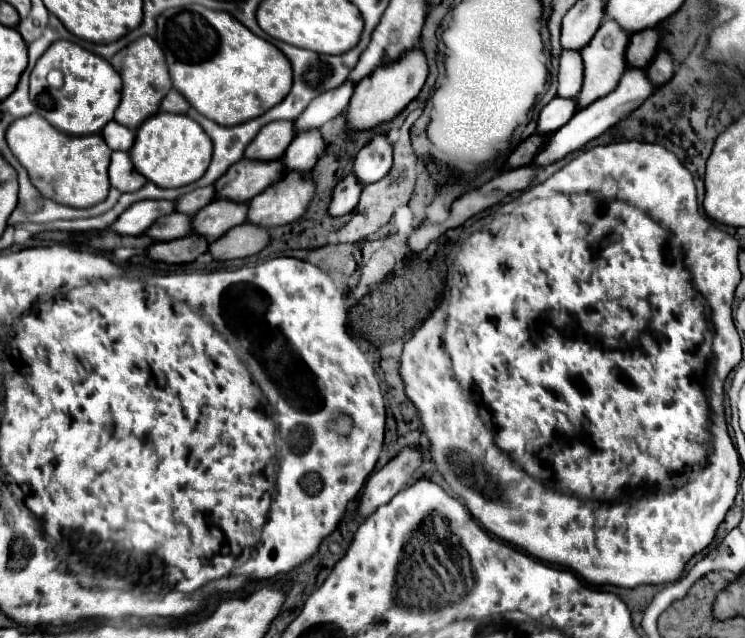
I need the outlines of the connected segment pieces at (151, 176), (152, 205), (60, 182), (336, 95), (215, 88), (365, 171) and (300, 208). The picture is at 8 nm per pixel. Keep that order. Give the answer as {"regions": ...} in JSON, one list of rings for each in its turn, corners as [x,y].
{"regions":[[[[157,112],[139,126],[135,144],[129,154],[135,170],[139,170],[139,174],[143,174],[149,182],[155,182],[161,188],[179,188],[183,184],[199,180],[205,174],[211,162],[211,152],[211,138],[193,118],[189,118],[187,114]]],[[[167,200],[135,202],[107,230],[121,234],[121,236],[125,236],[125,234],[139,236],[155,222],[155,218],[171,214],[171,212],[173,212],[173,202],[167,202]]],[[[39,114],[17,118],[7,130],[7,144],[21,166],[27,170],[33,186],[53,202],[71,208],[91,208],[107,198],[110,189],[107,168],[111,148],[99,134],[91,136],[67,136],[53,128]]],[[[343,82],[343,86],[313,98],[311,104],[293,120],[293,132],[301,134],[307,130],[319,130],[325,122],[343,114],[347,108],[347,102],[351,98],[353,88],[355,88],[355,84]]],[[[199,4],[165,10],[157,18],[155,40],[159,42],[159,46],[167,56],[173,88],[179,90],[197,112],[201,112],[203,116],[219,124],[235,126],[235,124],[247,122],[267,112],[275,104],[279,104],[291,90],[293,74],[291,74],[291,62],[287,62],[287,56],[271,42],[255,36],[249,28],[245,28],[237,18],[233,18],[227,12],[209,10]]],[[[375,136],[365,148],[359,150],[353,162],[353,174],[359,184],[367,186],[379,182],[391,168],[391,146],[385,136]]],[[[287,174],[247,202],[247,224],[275,228],[303,216],[313,198],[313,182],[307,174]]]]}

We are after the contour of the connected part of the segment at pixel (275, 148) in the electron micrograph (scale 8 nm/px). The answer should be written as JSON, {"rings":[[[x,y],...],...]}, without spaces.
{"rings":[[[271,122],[259,130],[255,140],[245,148],[247,160],[279,160],[291,144],[291,122]]]}

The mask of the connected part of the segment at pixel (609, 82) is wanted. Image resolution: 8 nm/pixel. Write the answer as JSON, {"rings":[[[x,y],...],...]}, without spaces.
{"rings":[[[607,20],[599,26],[599,30],[595,32],[593,40],[581,50],[581,58],[583,58],[583,88],[581,92],[577,94],[577,108],[587,108],[591,102],[607,96],[609,92],[613,92],[613,88],[617,86],[619,78],[623,76],[625,72],[625,62],[623,62],[623,54],[625,54],[625,48],[627,48],[627,42],[629,42],[629,34],[625,34],[623,30],[619,32],[617,26]]]}

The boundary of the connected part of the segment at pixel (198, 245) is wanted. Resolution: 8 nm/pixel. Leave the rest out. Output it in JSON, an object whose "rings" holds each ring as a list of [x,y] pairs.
{"rings":[[[189,234],[185,238],[177,238],[171,242],[157,242],[149,246],[147,256],[155,262],[181,264],[181,262],[191,262],[205,252],[207,252],[207,240],[203,236]]]}

